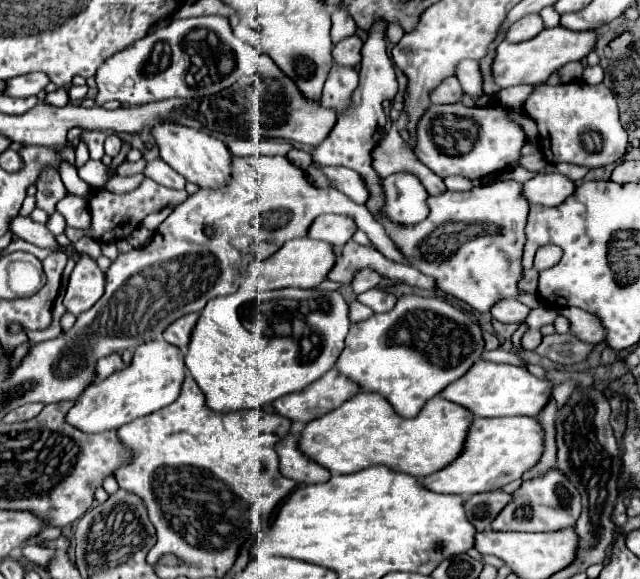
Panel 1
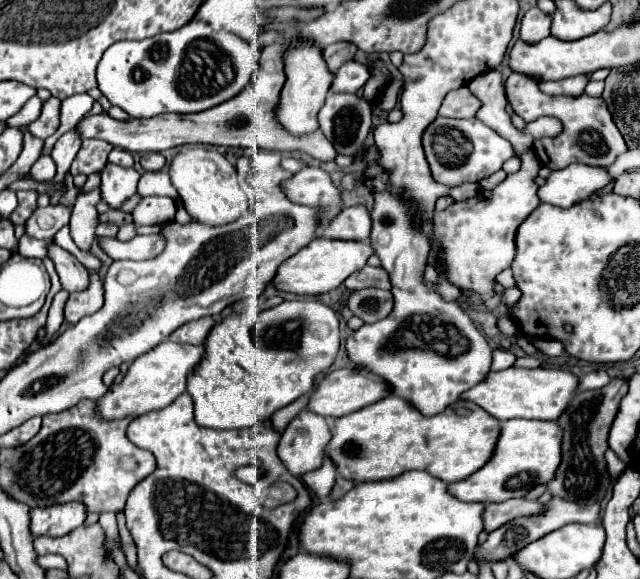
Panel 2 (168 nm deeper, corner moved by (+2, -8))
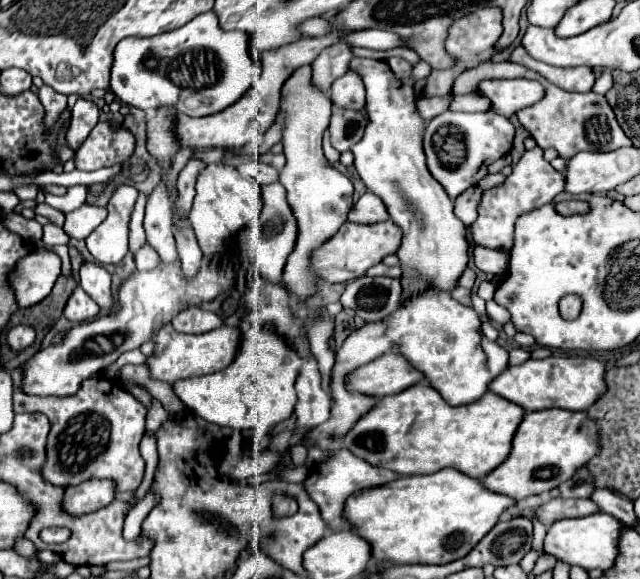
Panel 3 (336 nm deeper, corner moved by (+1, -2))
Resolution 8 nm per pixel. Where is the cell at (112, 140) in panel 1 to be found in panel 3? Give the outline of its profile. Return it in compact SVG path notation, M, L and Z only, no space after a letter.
M127 184L115 188L109 216L85 238L87 250L101 264L119 264L129 250L129 220L139 192Z

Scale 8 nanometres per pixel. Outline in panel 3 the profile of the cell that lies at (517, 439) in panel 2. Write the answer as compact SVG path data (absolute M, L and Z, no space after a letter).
M563 408L529 412L523 418L509 458L483 478L489 490L523 500L533 494L549 492L569 478L599 452L597 444L597 422L593 422L587 412L569 412Z

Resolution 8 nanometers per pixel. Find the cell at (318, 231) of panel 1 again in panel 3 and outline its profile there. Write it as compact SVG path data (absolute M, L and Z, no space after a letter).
M371 192L363 194L349 212L349 222L357 224L377 224L383 220L389 220L389 212L385 210L381 198Z

